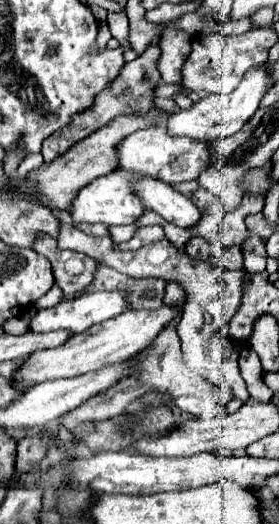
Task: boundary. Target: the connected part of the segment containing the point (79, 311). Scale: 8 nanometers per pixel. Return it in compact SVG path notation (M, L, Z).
M95 292L95 294L81 294L77 298L69 298L69 300L61 300L57 306L47 308L47 310L39 310L31 322L29 322L29 332L51 332L51 330L67 330L71 334L81 334L83 330L91 328L93 324L99 324L107 318L113 318L115 314L121 314L123 310L127 310L127 302L125 302L125 294L123 292Z

